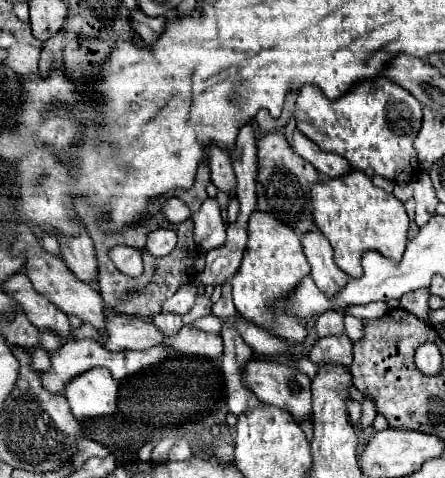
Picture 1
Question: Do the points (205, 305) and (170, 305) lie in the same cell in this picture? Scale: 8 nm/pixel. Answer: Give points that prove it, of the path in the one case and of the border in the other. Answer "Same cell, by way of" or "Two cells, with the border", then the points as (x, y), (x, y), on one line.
Two cells, with the border (182, 316), (188, 313), (190, 309), (192, 309), (195, 300), (199, 297), (199, 295)

